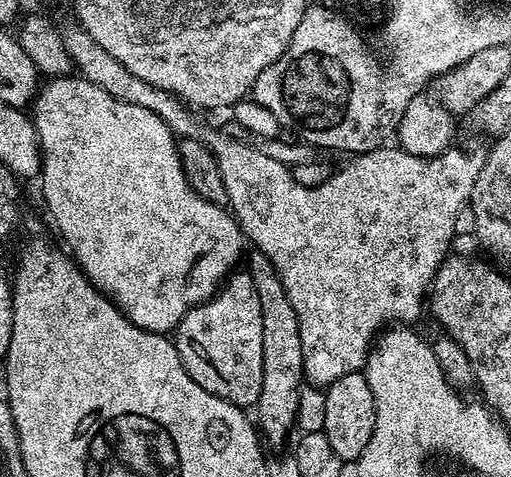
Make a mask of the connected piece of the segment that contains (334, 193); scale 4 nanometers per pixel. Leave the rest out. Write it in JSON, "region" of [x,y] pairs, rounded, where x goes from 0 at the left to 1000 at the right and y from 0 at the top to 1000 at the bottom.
{"region":[[[153,46],[137,48],[131,52],[125,48],[119,65],[127,101],[135,105],[135,117],[151,145],[153,157],[190,180],[198,180],[198,189],[205,189],[205,197],[213,197],[221,205],[252,214],[264,222],[284,222],[284,231],[299,231],[331,264],[331,273],[342,279],[344,287],[391,294],[417,323],[417,331],[429,350],[432,382],[436,384],[436,407],[450,442],[460,459],[468,463],[468,476],[476,480],[477,497],[489,509],[493,503],[499,509],[497,518],[519,532],[526,541],[526,549],[534,549],[538,572],[550,583],[550,591],[558,600],[558,616],[566,616],[566,633],[573,633],[573,650],[581,650],[581,683],[589,700],[589,742],[593,744],[593,786],[603,807],[638,809],[659,801],[659,792],[675,792],[675,784],[710,780],[718,767],[718,744],[726,738],[738,706],[751,690],[759,683],[804,683],[814,677],[810,671],[826,654],[832,654],[832,631],[838,627],[843,589],[851,583],[851,568],[875,543],[879,535],[875,518],[881,516],[883,503],[892,501],[894,449],[904,436],[916,434],[926,407],[926,390],[933,382],[933,365],[941,365],[945,354],[947,312],[930,310],[924,319],[904,319],[896,306],[885,306],[859,327],[810,327],[789,317],[779,306],[767,306],[767,310],[744,306],[730,312],[728,319],[701,321],[689,333],[695,335],[689,344],[675,346],[665,361],[654,363],[650,358],[640,377],[628,382],[628,390],[589,390],[589,382],[577,377],[577,361],[568,350],[542,340],[542,331],[526,331],[526,323],[519,323],[513,308],[501,306],[497,310],[495,304],[481,302],[476,294],[458,294],[456,287],[442,285],[440,279],[427,277],[425,270],[411,268],[405,260],[395,260],[380,243],[384,237],[360,212],[333,193],[325,193],[321,184],[309,184],[292,172],[284,172],[284,164],[268,164],[268,155],[260,155],[260,147],[245,147],[245,138],[237,138],[237,130],[229,130],[229,122],[221,122],[221,113],[213,113],[213,105],[198,105],[198,96],[190,96],[190,88],[182,88],[182,80],[174,80],[170,65]]]}

